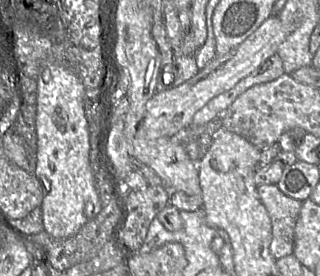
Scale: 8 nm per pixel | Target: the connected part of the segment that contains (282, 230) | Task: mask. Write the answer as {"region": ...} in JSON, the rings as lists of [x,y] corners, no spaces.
{"region":[[[276,184],[259,185],[257,192],[272,223],[271,254],[276,259],[292,254],[302,201],[285,195]]]}

